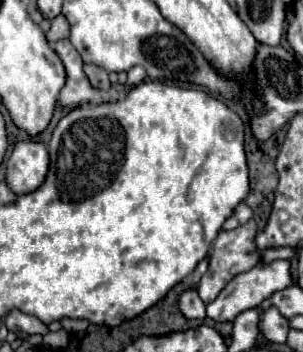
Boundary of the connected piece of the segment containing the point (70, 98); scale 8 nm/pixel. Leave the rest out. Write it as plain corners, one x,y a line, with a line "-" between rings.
69,39
57,41
55,43
55,53
59,55
59,59
65,65
67,71
67,81
65,87
59,93
59,105
63,107
77,107
83,103
91,103
91,105
99,105
99,103
115,102
119,99
118,91
112,87
108,92
101,89
95,89
87,75
83,73
83,61
77,55
75,47
71,45

